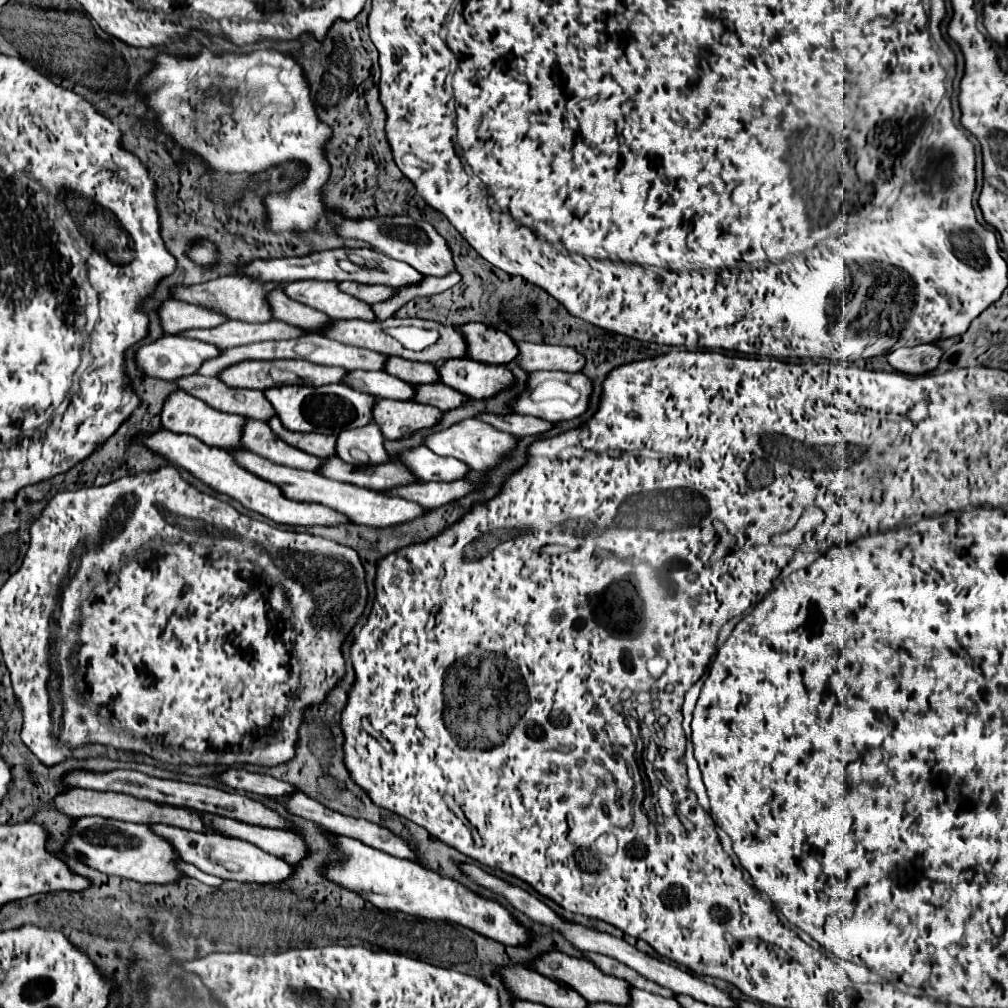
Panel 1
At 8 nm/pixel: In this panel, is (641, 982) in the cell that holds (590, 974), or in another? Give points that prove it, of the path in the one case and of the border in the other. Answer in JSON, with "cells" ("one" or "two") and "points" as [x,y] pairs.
{"cells":"two","points":[[585,958],[592,961],[604,973],[624,979],[624,981],[630,983],[631,988]]}

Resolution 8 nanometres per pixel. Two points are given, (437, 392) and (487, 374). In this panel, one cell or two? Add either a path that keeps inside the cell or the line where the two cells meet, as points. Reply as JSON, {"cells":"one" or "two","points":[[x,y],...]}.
{"cells":"two","points":[[440,382],[452,389],[456,389],[460,393],[466,394],[469,398]]}

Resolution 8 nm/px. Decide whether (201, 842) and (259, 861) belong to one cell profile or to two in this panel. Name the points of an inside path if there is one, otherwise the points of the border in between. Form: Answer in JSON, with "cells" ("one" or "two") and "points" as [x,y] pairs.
{"cells":"one","points":[[227,857]]}

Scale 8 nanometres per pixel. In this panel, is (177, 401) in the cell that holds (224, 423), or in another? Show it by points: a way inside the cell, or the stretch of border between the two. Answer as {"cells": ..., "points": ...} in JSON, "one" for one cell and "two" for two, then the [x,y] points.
{"cells":"one","points":[[202,416]]}

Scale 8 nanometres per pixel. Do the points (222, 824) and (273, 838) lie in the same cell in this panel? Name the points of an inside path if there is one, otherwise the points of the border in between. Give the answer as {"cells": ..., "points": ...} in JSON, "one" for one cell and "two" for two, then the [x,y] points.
{"cells":"one","points":[[247,831]]}

